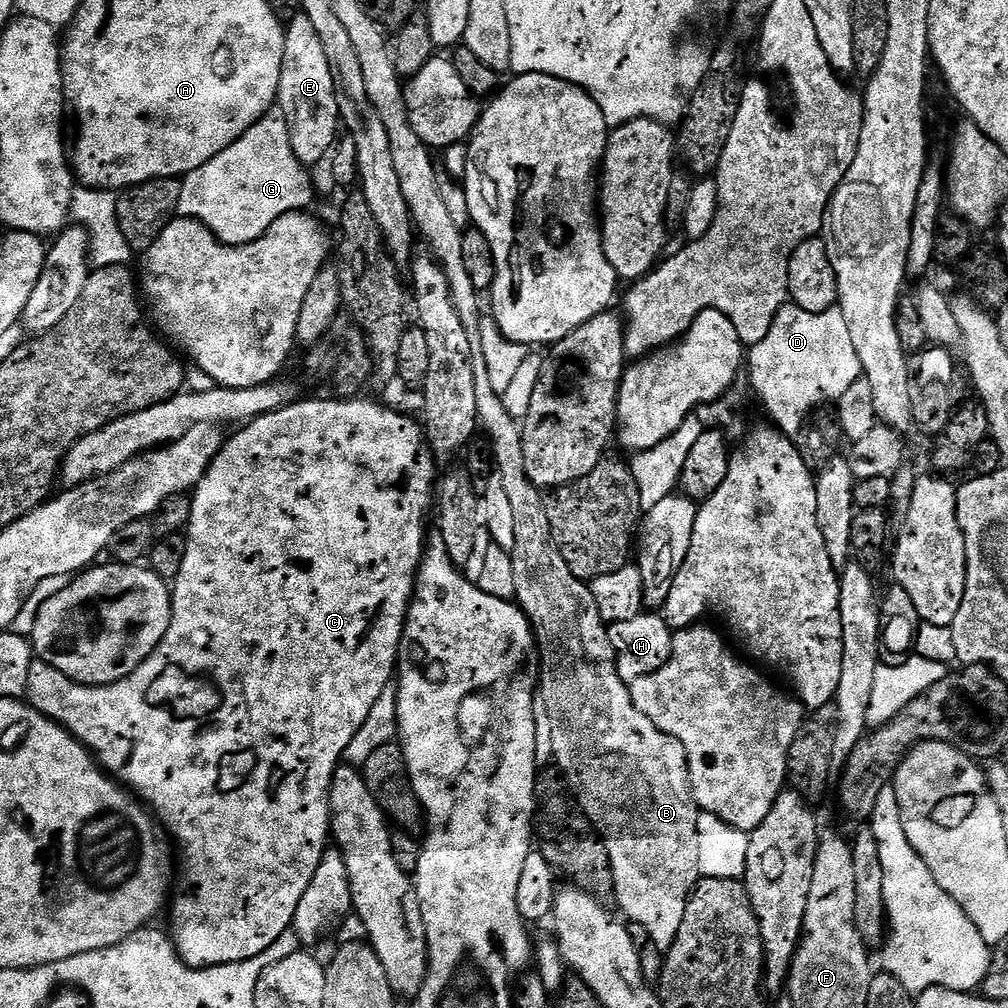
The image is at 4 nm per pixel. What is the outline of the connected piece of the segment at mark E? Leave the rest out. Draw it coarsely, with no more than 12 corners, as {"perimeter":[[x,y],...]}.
{"perimeter":[[314,22],[286,24],[278,108],[301,158],[341,131]]}

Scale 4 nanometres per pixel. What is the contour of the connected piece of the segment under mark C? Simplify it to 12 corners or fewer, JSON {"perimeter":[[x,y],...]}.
{"perimeter":[[297,399],[191,493],[129,676],[33,662],[204,872],[189,968],[292,928],[393,683],[437,461]]}

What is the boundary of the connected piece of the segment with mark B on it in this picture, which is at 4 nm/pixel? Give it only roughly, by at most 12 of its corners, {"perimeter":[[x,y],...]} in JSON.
{"perimeter":[[473,355],[559,775],[660,950],[701,879],[678,738],[584,658],[524,433]]}

